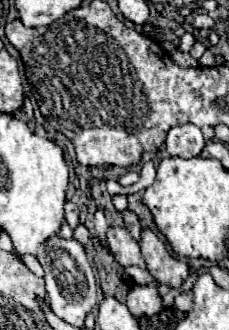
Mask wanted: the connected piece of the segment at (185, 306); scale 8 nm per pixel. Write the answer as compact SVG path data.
M180 292L176 298L174 298L173 309L188 313L192 310L194 302L192 302L192 292Z

